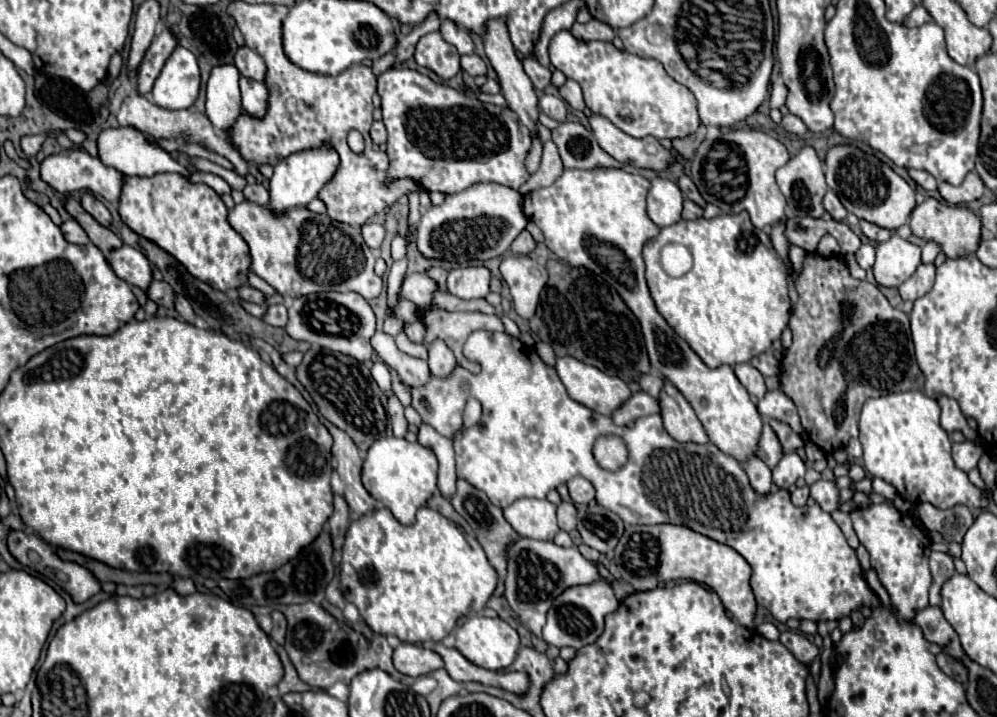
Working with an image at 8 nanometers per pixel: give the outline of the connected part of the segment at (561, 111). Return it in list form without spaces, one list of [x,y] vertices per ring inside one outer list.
[[[543,94],[543,96],[539,98],[539,106],[541,106],[541,110],[543,110],[547,116],[551,116],[551,118],[555,118],[555,120],[559,120],[559,122],[563,122],[565,116],[567,116],[565,102],[563,102],[559,96],[555,96],[555,94]]]

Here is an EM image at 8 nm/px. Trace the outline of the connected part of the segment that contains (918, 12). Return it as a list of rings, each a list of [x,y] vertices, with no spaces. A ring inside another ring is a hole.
[[[917,6],[917,8],[903,20],[903,24],[909,26],[909,28],[913,28],[913,26],[921,26],[921,24],[931,22],[931,20],[933,20],[933,18],[929,18],[929,12],[925,10],[925,6]]]

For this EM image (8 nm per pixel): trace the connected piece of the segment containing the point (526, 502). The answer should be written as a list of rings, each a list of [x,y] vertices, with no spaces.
[[[521,498],[511,506],[503,508],[505,520],[515,528],[517,534],[535,540],[553,540],[559,532],[557,506],[547,498]]]

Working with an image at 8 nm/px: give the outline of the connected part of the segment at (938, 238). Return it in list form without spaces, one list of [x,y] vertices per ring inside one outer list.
[[[927,198],[923,204],[917,204],[917,208],[911,212],[909,226],[917,238],[937,242],[947,258],[965,258],[965,254],[975,254],[981,242],[981,220],[977,214],[961,206],[949,206],[935,198]]]

